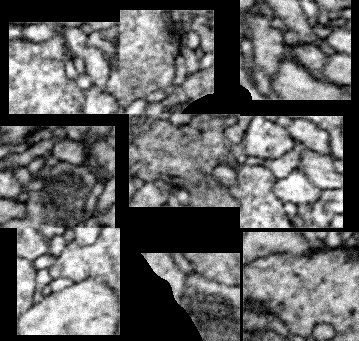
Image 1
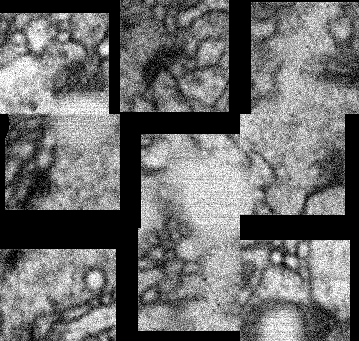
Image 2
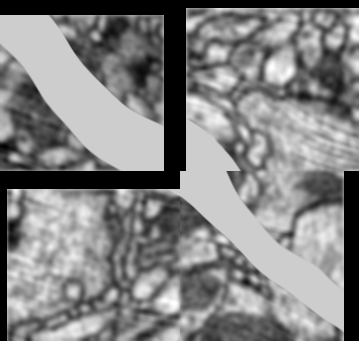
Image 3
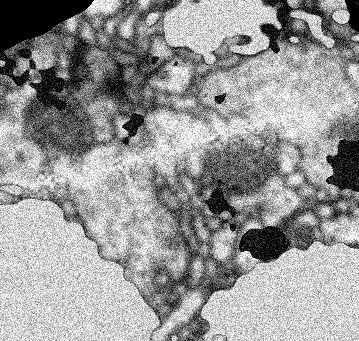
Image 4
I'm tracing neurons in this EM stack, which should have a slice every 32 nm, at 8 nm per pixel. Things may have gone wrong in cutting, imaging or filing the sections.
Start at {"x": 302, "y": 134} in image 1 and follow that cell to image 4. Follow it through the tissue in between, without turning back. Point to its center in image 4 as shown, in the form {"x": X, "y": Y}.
{"x": 162, "y": 49}

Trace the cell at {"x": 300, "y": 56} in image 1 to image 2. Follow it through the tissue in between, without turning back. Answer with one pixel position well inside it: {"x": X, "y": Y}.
{"x": 193, "y": 286}

